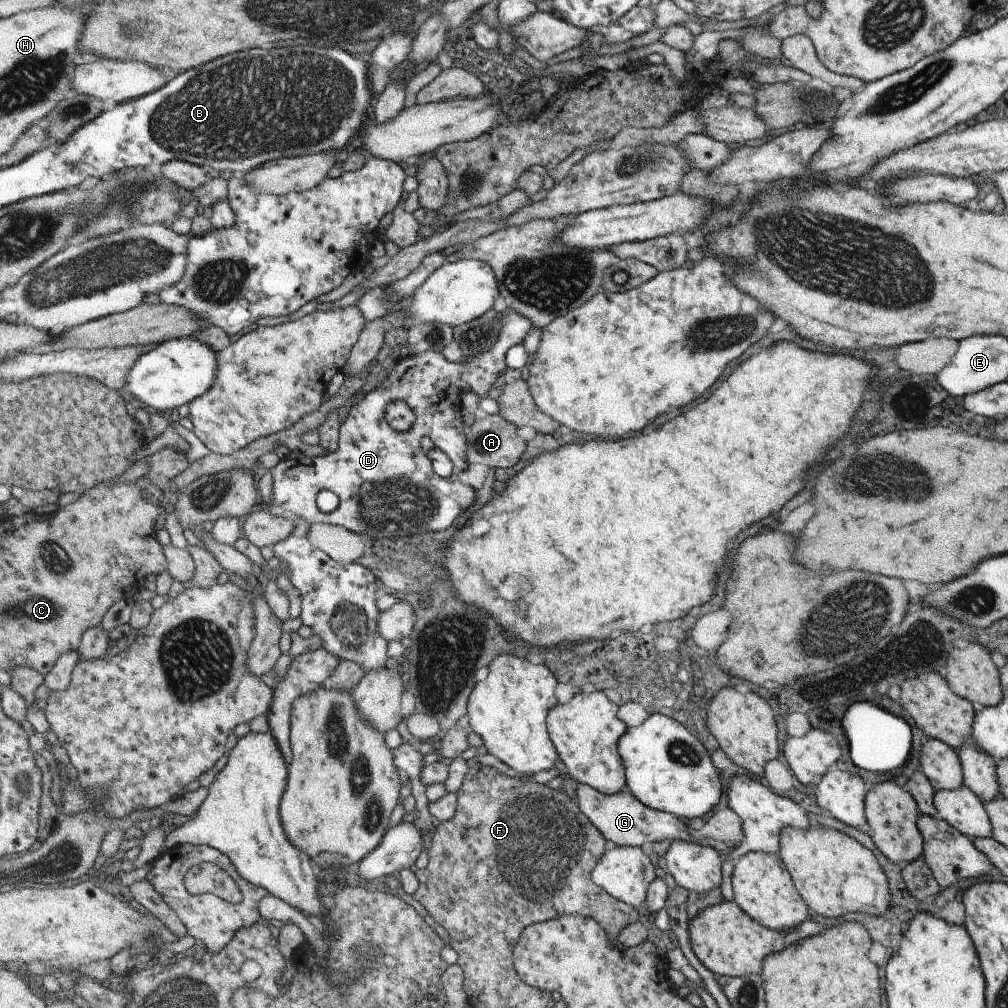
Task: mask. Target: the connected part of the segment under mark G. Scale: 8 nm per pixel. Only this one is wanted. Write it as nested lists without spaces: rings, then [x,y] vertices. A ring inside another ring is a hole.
[[[576,784],[575,797],[580,810],[588,817],[598,831],[607,840],[608,844],[617,846],[629,845],[632,847],[657,842],[660,840],[690,841],[686,829],[681,828],[680,820],[672,814],[653,810],[633,798],[631,793],[615,793],[612,795],[601,794],[586,784]]]

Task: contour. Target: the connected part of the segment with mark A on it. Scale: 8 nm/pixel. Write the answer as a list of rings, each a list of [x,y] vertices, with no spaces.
[[[479,414],[469,432],[466,432],[468,461],[499,468],[511,468],[519,464],[528,445],[519,436],[519,427],[501,414]]]

